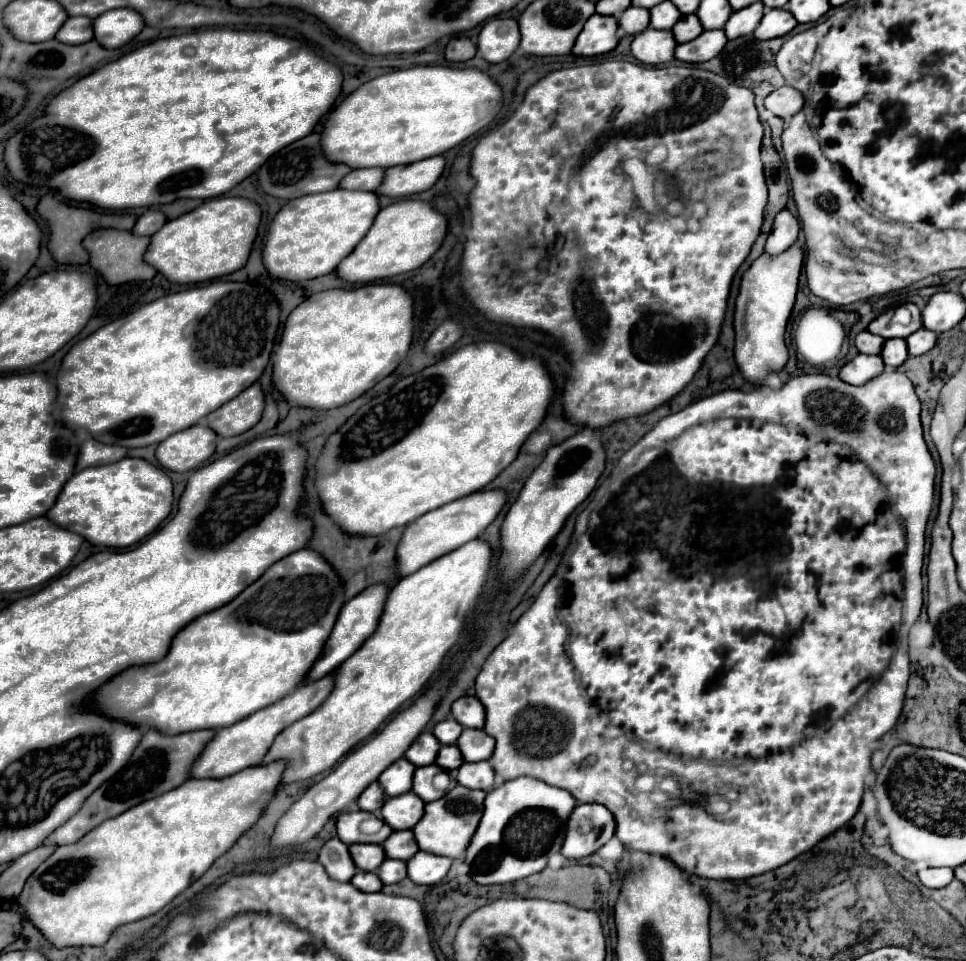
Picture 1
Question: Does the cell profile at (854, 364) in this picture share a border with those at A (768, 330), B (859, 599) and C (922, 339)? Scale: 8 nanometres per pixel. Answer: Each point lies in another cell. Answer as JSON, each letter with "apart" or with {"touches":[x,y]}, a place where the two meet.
{"A":"apart","B":{"touches":[863,383]},"C":"apart"}

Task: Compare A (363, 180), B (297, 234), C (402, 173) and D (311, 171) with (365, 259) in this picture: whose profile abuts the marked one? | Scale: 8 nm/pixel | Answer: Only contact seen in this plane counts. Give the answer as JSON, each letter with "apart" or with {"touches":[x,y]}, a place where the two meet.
{"A":"apart","B":{"touches":[360,240]},"C":{"touches":[406,197]},"D":"apart"}

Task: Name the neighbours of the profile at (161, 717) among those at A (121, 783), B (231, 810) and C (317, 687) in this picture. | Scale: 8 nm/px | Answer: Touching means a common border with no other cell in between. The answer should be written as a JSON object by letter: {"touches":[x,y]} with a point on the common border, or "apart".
{"A":{"touches":[180,732]},"B":"apart","C":{"touches":[259,709]}}

